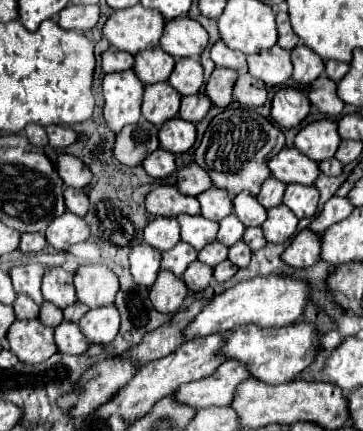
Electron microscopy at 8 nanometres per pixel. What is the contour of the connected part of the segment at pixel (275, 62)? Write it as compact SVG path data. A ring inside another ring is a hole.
M272 46L258 54L250 54L248 72L250 76L266 82L268 86L280 86L292 76L290 52L280 46Z

